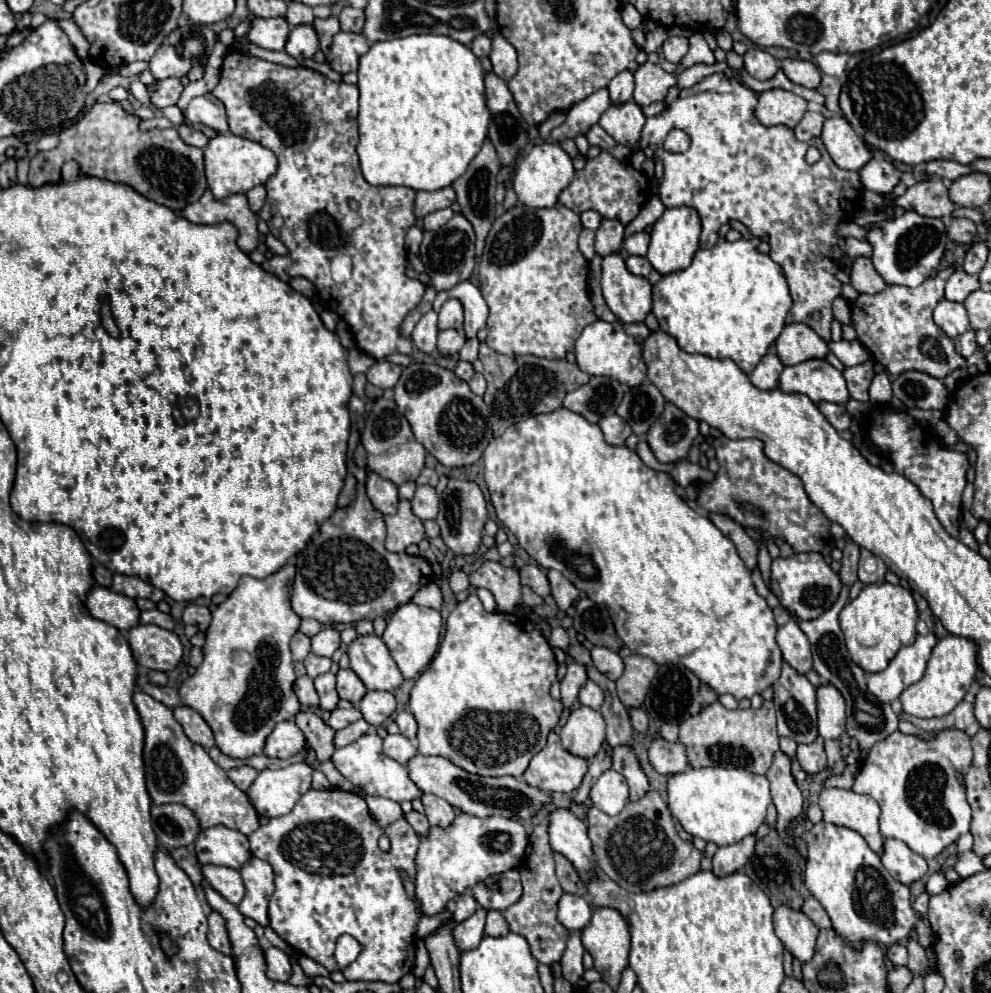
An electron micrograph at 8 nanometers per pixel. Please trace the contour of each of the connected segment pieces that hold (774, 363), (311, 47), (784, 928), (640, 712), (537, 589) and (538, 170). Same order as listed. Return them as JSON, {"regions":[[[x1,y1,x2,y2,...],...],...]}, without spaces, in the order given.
{"regions":[[[769,352,761,358,761,362,757,364,757,368,753,370,753,374,749,378,751,378,753,386,757,386,759,390,773,390,779,384,781,370,783,370,783,364,775,356,775,352]],[[301,24,289,32,289,38,285,44,285,52,289,56,293,56,297,60,307,60,307,58,315,56,317,48,319,48,319,38,317,38,317,32,313,30,313,26]],[[787,906,775,908,775,934,801,964,813,958,819,928,803,912]],[[631,708,631,710,629,710,629,716,631,716,633,728,635,728,639,734,643,734,643,732,647,730,647,724,649,724,645,710,643,710,643,708]],[[523,564,521,568,517,568,517,572,521,576,521,584,529,586,535,594,539,594,543,598,551,594,547,576,545,576,545,572,539,566,535,566,535,564]],[[541,142,541,144,535,144,527,152,527,156,521,158,513,178,513,190,523,206,553,208,559,200,559,194,569,186,573,176,575,176,573,160,567,156,567,152,557,142]]]}

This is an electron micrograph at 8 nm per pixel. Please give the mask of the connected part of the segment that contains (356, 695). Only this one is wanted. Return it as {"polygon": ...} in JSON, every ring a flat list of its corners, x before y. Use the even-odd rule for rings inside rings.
{"polygon":[[339,670,339,674,337,674,337,692,339,692,341,700,349,700,353,706,357,706,359,700,365,696,367,688,357,678,357,674,353,670]]}

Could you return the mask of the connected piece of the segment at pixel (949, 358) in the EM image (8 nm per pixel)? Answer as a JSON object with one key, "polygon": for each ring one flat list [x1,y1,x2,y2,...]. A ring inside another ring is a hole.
{"polygon":[[953,268,941,270,917,288,887,286,883,292,873,296,859,294,859,298,851,304,853,328,859,340,867,350,871,350,873,360,887,372,897,376,907,370,919,370,943,380,953,370,965,368,965,358,955,352,953,340,933,322,933,308,945,298,945,284,951,272]]}

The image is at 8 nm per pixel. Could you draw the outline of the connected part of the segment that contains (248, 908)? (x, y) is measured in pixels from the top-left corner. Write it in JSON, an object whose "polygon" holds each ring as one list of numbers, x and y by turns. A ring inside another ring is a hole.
{"polygon":[[251,858,243,868,241,876,245,882,245,898,239,904,239,912,243,916,253,918,257,924,267,926,267,904,273,894,273,870,267,862,261,862,259,858]]}

